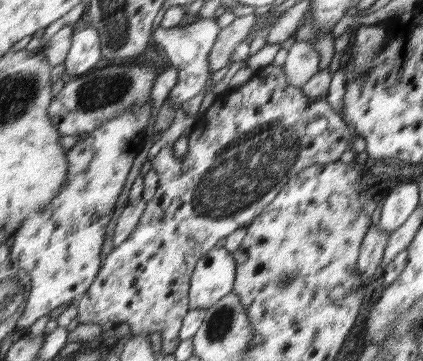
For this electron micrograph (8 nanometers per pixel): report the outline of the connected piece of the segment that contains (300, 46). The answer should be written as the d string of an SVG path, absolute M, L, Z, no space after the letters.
M297 41L289 45L286 61L282 66L289 85L299 89L319 72L319 53L307 41Z

